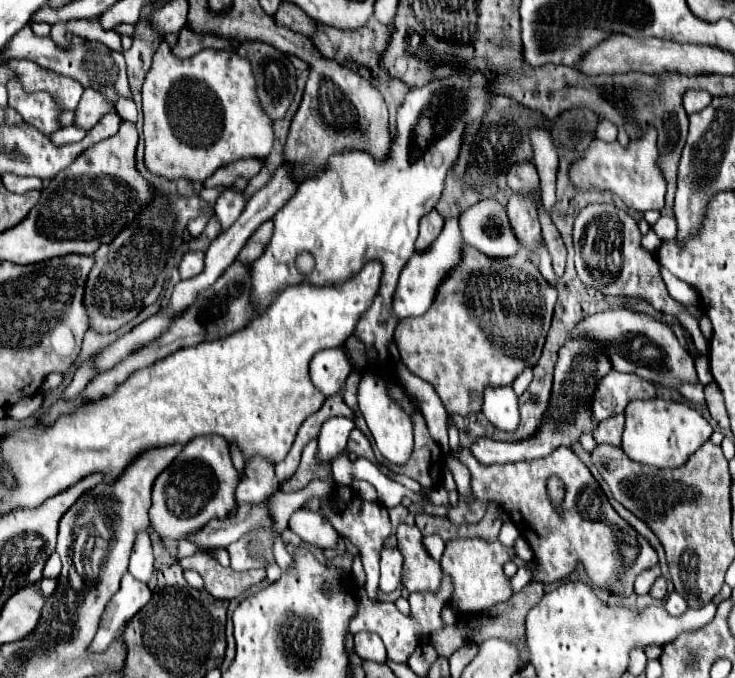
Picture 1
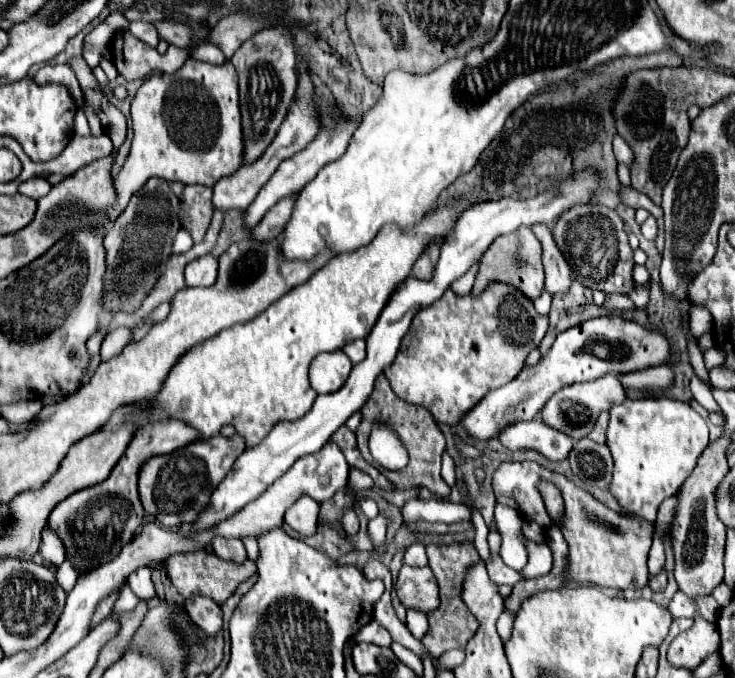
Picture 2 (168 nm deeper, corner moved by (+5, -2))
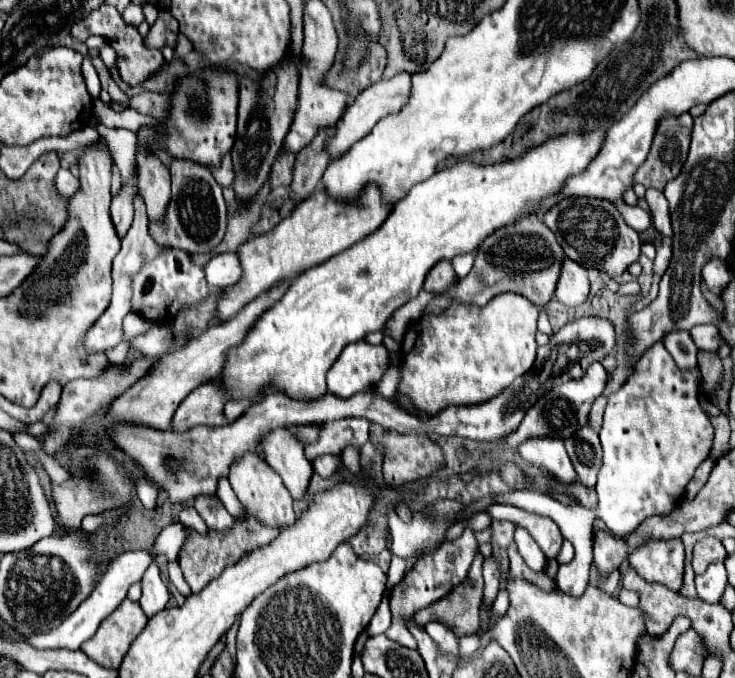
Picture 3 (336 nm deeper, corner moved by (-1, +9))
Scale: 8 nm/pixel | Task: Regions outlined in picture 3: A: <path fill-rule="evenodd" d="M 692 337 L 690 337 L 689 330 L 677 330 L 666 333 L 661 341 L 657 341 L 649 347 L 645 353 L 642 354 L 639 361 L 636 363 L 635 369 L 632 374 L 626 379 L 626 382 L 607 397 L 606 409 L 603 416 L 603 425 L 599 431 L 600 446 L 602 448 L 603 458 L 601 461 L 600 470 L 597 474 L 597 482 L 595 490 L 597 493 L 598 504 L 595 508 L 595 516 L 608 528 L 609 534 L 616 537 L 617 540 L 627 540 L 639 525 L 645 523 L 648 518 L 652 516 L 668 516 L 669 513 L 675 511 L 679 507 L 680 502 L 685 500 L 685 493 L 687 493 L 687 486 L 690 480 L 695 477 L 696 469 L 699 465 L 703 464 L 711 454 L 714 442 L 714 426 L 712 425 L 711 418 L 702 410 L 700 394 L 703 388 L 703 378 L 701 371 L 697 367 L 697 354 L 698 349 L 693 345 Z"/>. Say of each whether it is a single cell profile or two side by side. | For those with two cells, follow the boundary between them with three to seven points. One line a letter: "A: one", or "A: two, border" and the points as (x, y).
A: two, border (661, 341), (671, 358), (682, 369), (696, 367)

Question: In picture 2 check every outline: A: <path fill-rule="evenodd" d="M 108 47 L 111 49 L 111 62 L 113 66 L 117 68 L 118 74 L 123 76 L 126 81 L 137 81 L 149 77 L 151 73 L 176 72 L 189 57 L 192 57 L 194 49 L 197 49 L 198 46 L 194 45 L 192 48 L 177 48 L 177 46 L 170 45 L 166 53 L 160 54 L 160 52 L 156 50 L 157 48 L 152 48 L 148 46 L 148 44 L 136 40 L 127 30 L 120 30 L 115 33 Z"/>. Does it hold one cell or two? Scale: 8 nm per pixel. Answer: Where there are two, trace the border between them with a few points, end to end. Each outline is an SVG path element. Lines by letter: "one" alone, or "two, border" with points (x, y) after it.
A: one

